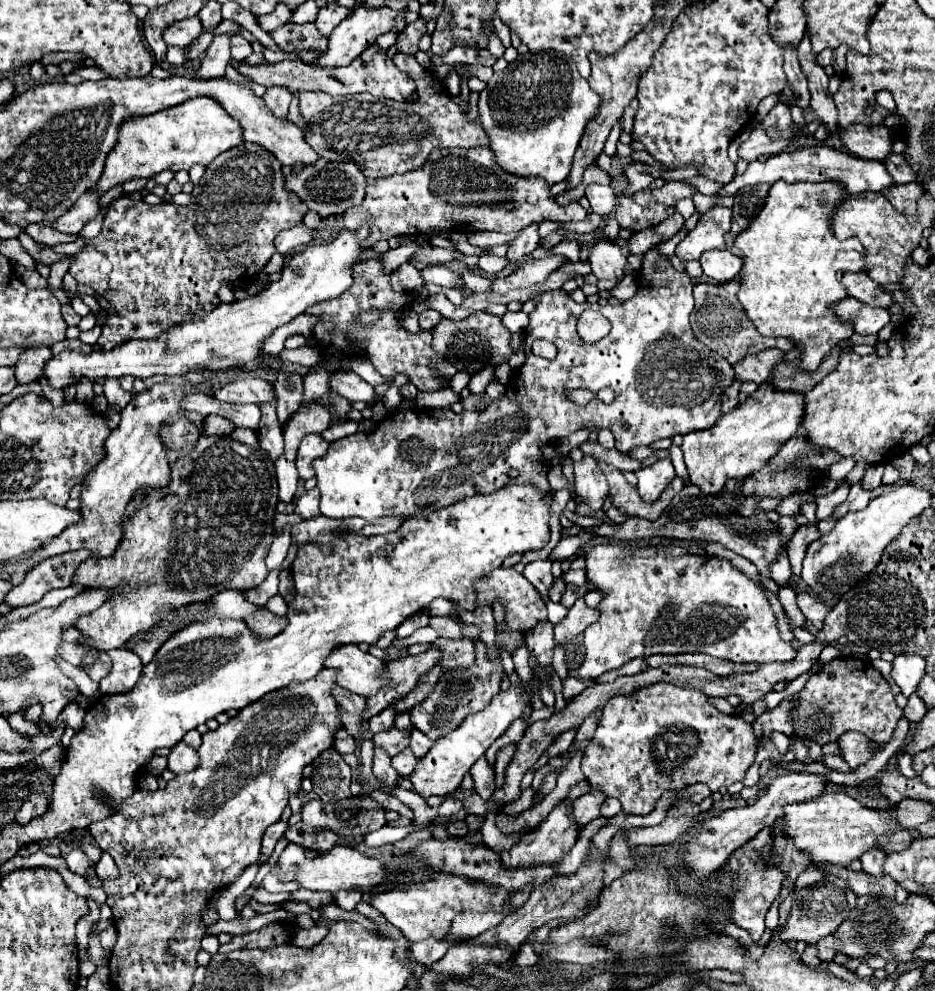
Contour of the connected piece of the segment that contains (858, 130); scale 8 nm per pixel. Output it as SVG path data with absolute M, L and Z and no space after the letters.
M852 125L850 129L840 131L840 137L848 151L862 159L884 161L892 155L892 133L884 125L872 129L866 125Z

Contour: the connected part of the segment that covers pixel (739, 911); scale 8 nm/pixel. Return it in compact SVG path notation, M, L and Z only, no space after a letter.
M764 827L762 831L758 831L758 835L754 839L750 839L742 849L738 849L734 853L734 857L730 857L728 865L724 865L722 869L738 869L738 881L742 881L742 887L738 893L734 893L734 901L732 901L732 919L736 925L740 925L742 929L746 929L752 939L758 943L762 933L764 933L764 915L770 909L772 901L776 899L776 895L780 893L780 887L788 875L788 871L776 863L776 865L766 865L764 857L758 857L758 853L766 847L766 845L774 845L774 837L772 837L772 829Z

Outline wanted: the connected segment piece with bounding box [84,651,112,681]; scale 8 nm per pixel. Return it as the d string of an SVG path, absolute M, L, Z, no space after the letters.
M98 651L96 661L94 661L90 667L84 667L84 671L86 671L94 681L100 681L100 679L110 671L110 667L112 667L112 661L110 661L108 653L106 653L106 651Z

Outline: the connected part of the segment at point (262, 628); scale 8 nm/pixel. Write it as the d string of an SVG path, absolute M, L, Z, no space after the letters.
M262 613L262 617L258 617L258 621L248 621L246 625L260 639L272 639L274 635L278 635L278 633L282 633L286 629L288 619L278 617L274 613Z

